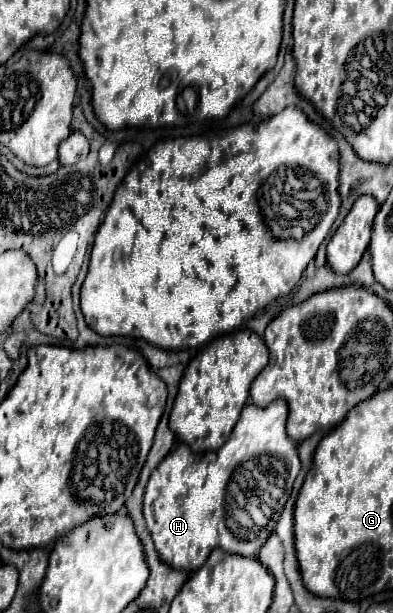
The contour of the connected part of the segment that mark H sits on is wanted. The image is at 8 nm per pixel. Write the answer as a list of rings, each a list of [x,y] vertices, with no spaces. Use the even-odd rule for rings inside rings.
[[[282,399],[268,407],[246,405],[232,435],[218,451],[200,455],[178,445],[152,471],[144,495],[144,519],[164,563],[196,571],[216,547],[244,557],[258,555],[300,473],[296,443],[284,431],[286,419],[288,403]],[[234,523],[244,531],[234,531]]]

